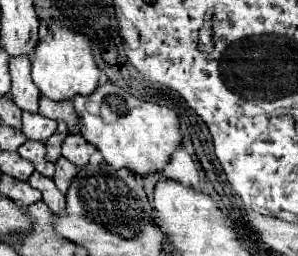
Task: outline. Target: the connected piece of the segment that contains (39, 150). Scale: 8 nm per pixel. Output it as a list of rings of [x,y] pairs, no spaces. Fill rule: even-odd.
[[[26,141],[20,149],[18,149],[20,157],[28,159],[34,163],[34,169],[38,173],[42,173],[44,177],[54,177],[54,165],[50,165],[46,161],[46,147],[38,141]]]

